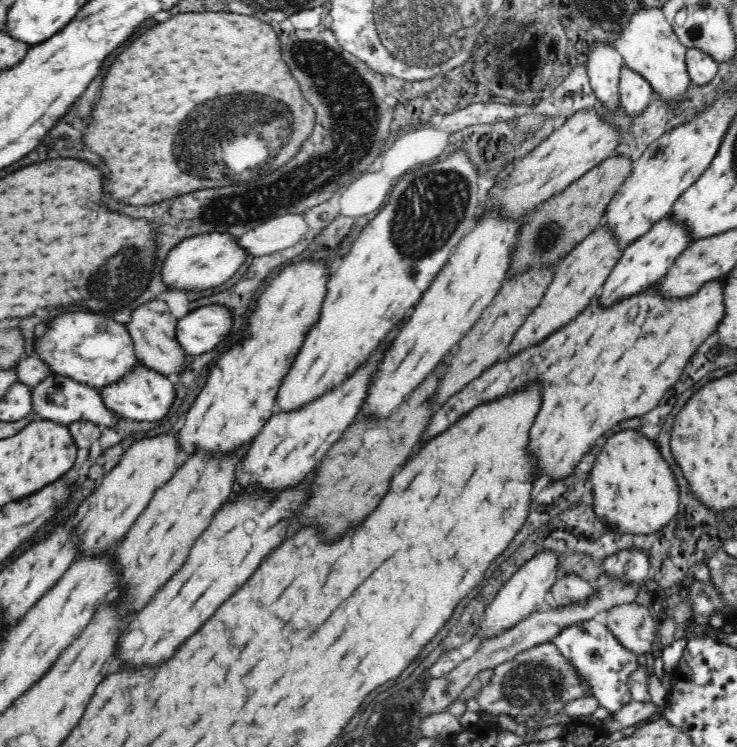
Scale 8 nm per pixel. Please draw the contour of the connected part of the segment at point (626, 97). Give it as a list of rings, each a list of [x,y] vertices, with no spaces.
[[[623,66],[619,78],[619,99],[626,115],[639,115],[654,94],[651,84],[634,70]]]

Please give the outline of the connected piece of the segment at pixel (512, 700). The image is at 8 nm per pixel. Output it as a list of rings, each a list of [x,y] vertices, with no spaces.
[[[550,642],[533,646],[495,666],[491,679],[479,690],[476,699],[486,713],[532,717],[539,712],[560,714],[570,700],[587,695],[588,683],[582,681],[574,665]]]

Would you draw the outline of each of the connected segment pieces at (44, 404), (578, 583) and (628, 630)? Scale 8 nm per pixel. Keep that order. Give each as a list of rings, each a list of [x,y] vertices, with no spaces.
[[[56,373],[46,375],[37,386],[32,387],[32,408],[36,414],[44,416],[46,420],[54,420],[54,422],[68,425],[86,420],[100,428],[115,427],[120,419],[124,419],[117,412],[105,407],[98,389]]]
[[[575,574],[558,576],[557,581],[549,588],[554,600],[560,607],[586,602],[595,595],[594,585],[584,581],[582,577]]]
[[[633,601],[631,605],[614,606],[607,612],[607,627],[626,650],[632,651],[636,656],[647,654],[650,651],[658,626],[649,610]]]

